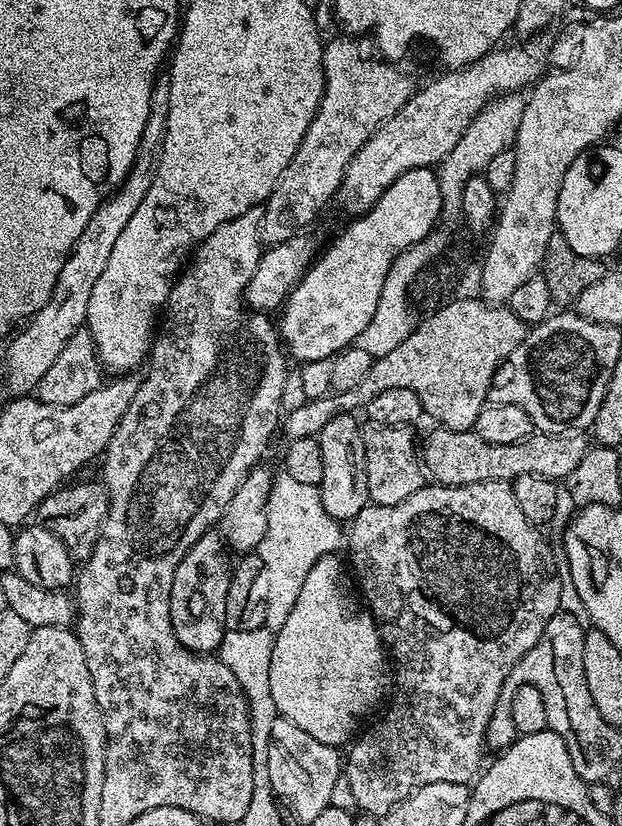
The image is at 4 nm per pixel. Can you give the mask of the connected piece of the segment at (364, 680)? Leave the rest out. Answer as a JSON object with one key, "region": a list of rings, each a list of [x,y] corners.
{"region":[[[333,554],[324,556],[318,562],[314,562],[310,574],[306,574],[306,582],[302,582],[302,590],[298,594],[298,602],[294,602],[294,610],[290,610],[290,618],[286,618],[286,622],[280,627],[279,632],[275,633],[272,661],[270,662],[270,694],[274,694],[277,713],[295,724],[295,726],[300,726],[302,730],[306,730],[311,738],[333,746],[340,746],[340,743],[355,730],[356,723],[383,698],[384,687],[388,684],[388,676],[384,673],[386,649],[384,641],[380,639],[380,629],[376,621],[373,620],[371,612],[361,607],[355,595],[353,595],[354,597],[348,596],[347,590],[344,589],[344,572],[340,569],[340,558],[339,555]]]}

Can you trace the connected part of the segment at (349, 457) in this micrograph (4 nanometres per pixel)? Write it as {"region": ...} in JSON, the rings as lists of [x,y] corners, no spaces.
{"region":[[[340,412],[322,426],[320,435],[320,449],[322,450],[322,482],[318,485],[322,506],[336,519],[337,522],[351,522],[356,515],[367,506],[368,487],[366,486],[366,462],[364,461],[364,432],[360,424],[355,420],[352,412]]]}

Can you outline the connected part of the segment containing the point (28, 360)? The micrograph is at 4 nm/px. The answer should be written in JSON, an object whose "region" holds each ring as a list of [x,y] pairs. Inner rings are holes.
{"region":[[[157,79],[152,86],[148,125],[144,127],[144,137],[140,139],[140,150],[136,153],[136,161],[133,162],[128,176],[120,183],[120,187],[98,206],[90,222],[86,222],[86,230],[72,247],[68,261],[64,263],[58,274],[52,291],[52,299],[46,302],[46,306],[36,311],[11,337],[12,345],[4,356],[4,384],[8,387],[9,397],[24,398],[35,393],[38,382],[42,382],[42,374],[50,370],[62,346],[70,342],[70,338],[78,329],[85,327],[90,294],[94,294],[94,282],[98,282],[102,270],[106,270],[106,262],[110,262],[110,250],[114,250],[114,242],[118,242],[118,234],[126,230],[126,222],[134,218],[134,210],[142,206],[142,198],[146,198],[146,190],[150,190],[152,185],[152,175],[156,173],[158,153],[164,143],[164,133],[161,130],[168,121],[169,98],[170,86],[167,79]]]}

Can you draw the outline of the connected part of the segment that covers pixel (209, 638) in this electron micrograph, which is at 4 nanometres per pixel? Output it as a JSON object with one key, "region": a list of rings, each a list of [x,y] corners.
{"region":[[[209,530],[190,546],[186,558],[178,562],[178,570],[174,570],[174,582],[170,586],[170,618],[176,631],[178,642],[197,654],[212,654],[219,649],[220,640],[225,634],[224,615],[226,614],[226,590],[230,575],[230,560],[224,557],[226,545],[219,531]]]}

